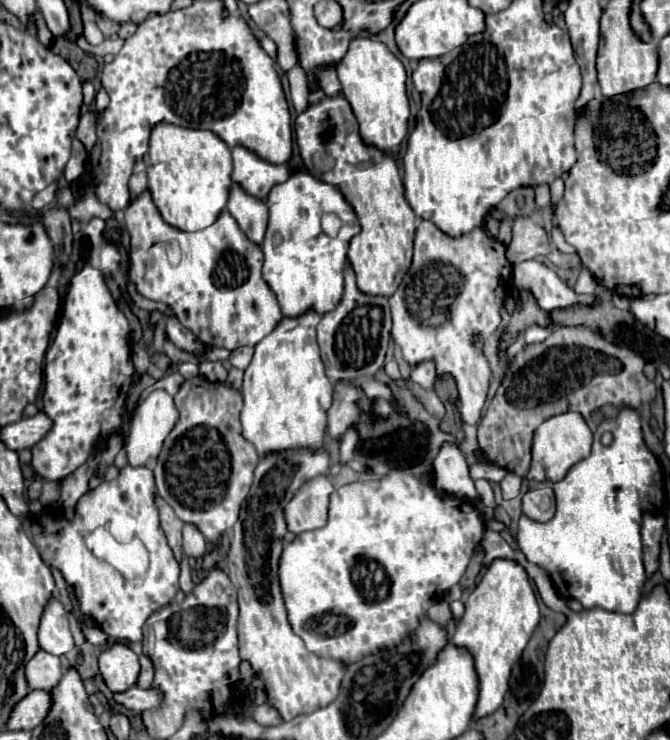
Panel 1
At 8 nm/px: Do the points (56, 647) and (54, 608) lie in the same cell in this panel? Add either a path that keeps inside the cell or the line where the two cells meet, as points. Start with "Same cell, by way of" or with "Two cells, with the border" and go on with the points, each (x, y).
Same cell, by way of (46, 637)

